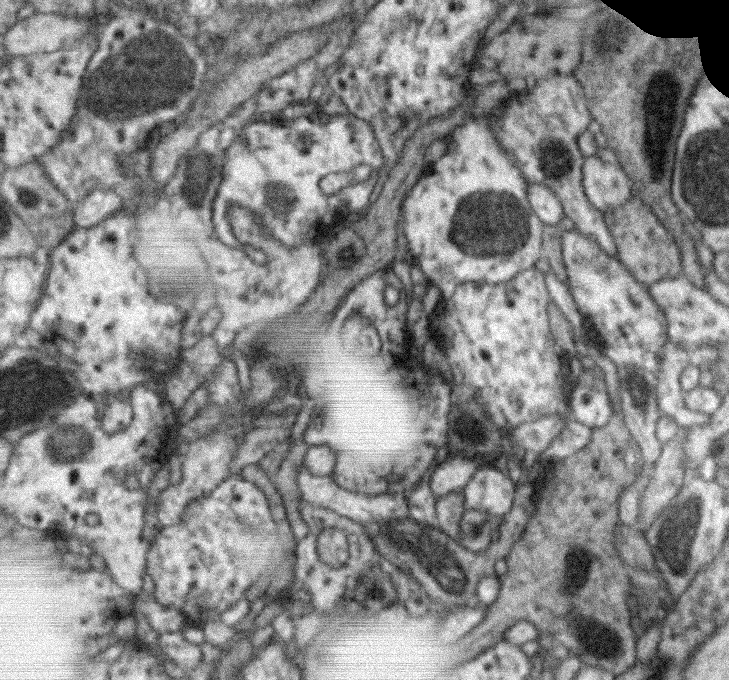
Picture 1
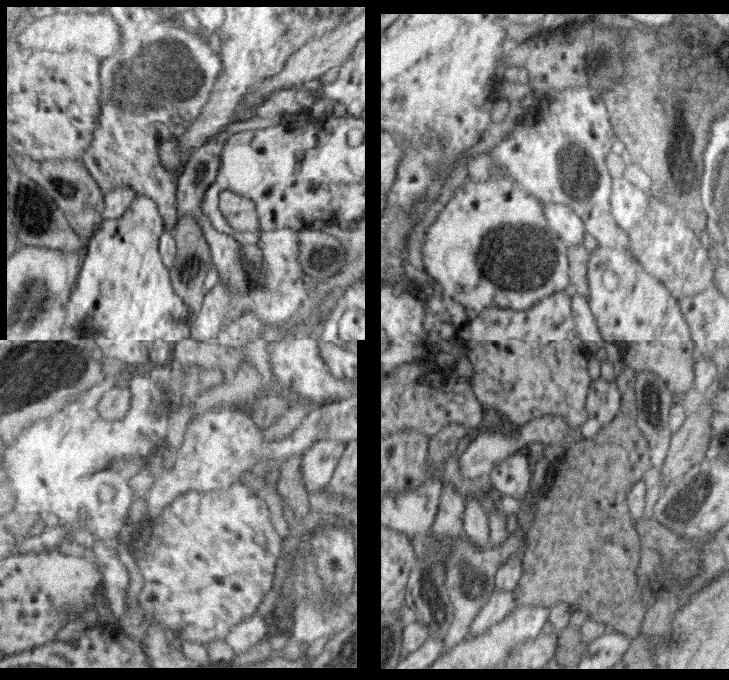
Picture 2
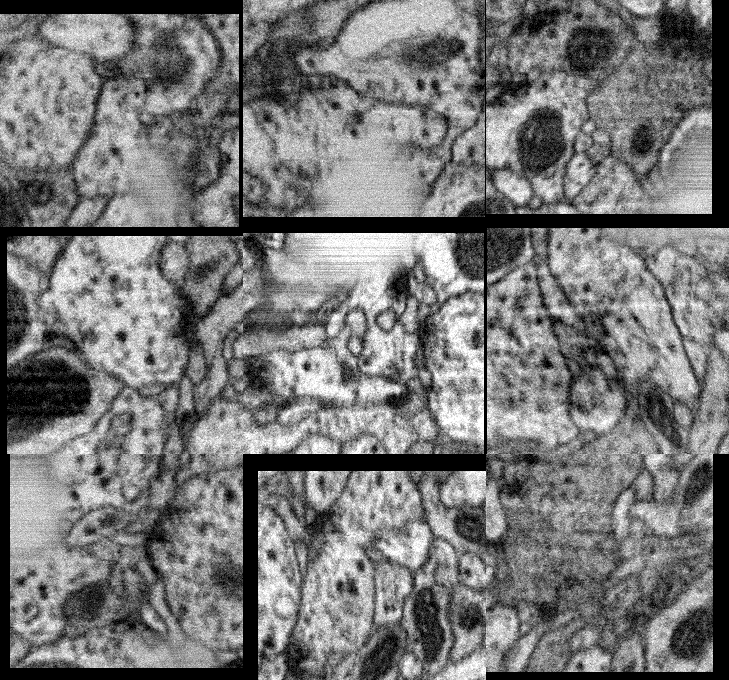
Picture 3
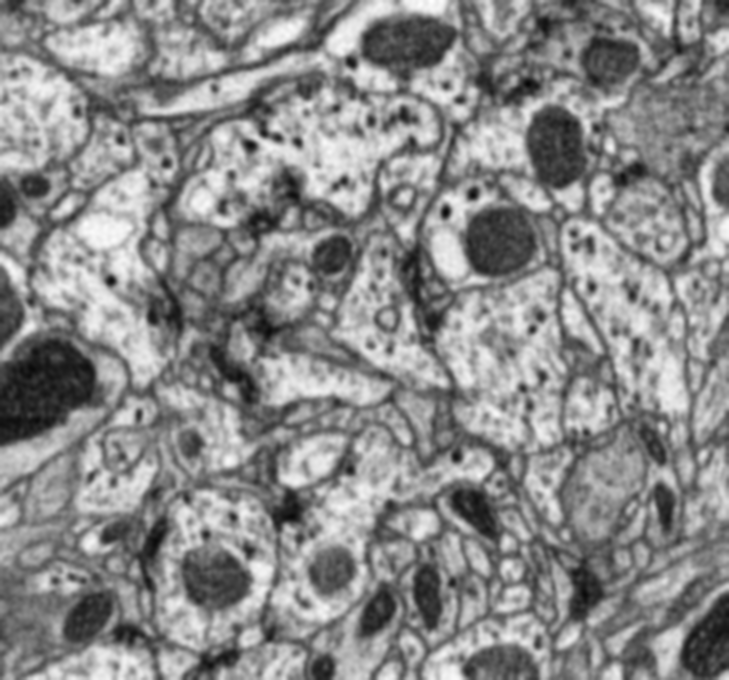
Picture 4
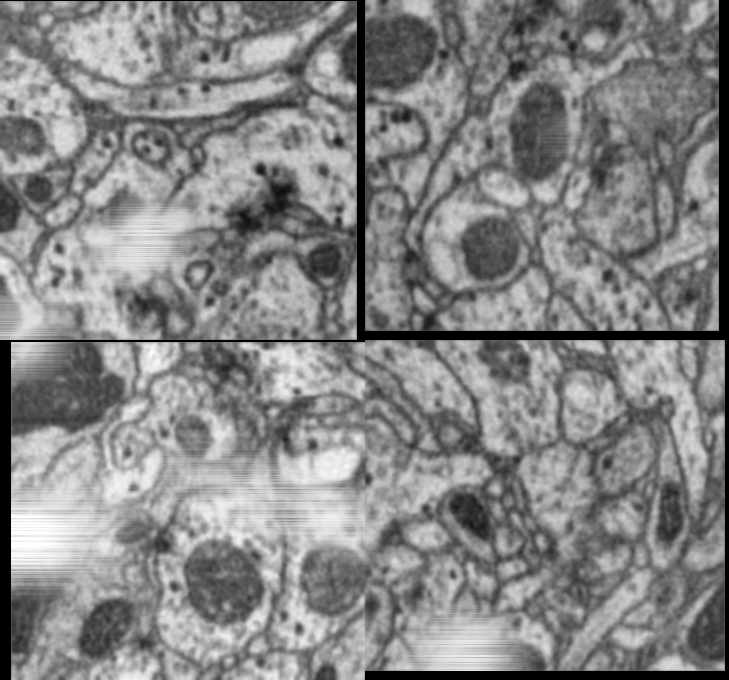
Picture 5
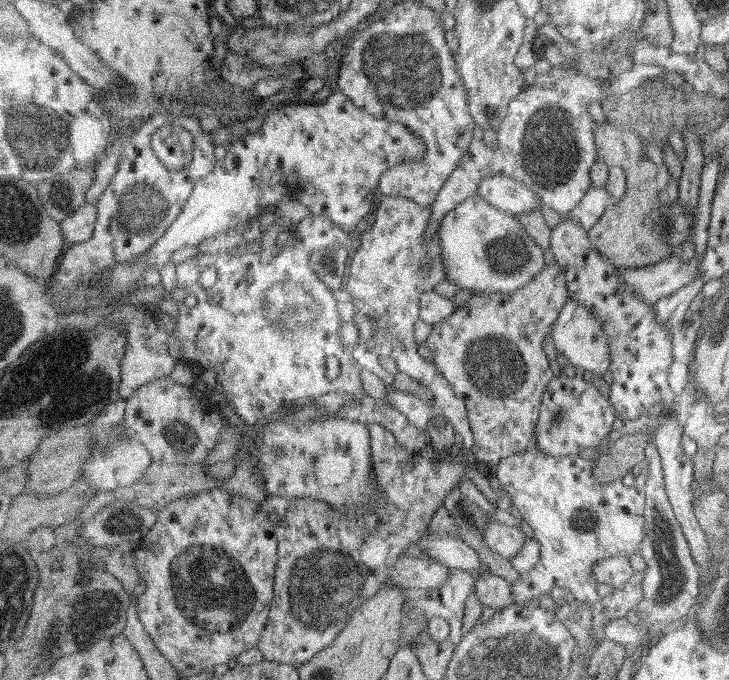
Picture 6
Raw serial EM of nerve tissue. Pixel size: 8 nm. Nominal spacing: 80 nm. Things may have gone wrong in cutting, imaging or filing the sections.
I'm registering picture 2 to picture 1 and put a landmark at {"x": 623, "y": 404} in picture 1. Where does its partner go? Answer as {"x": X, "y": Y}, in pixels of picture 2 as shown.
{"x": 633, "y": 403}

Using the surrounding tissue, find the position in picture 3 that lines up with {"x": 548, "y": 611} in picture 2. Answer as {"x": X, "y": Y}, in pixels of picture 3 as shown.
{"x": 517, "y": 618}

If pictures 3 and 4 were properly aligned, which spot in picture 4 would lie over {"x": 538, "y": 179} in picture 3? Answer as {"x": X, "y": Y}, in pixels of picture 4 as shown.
{"x": 563, "y": 191}

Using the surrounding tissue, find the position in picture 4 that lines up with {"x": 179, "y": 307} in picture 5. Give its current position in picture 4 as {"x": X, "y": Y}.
{"x": 189, "y": 310}

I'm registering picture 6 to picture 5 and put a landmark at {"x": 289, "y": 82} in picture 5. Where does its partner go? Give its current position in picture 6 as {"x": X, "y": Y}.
{"x": 314, "y": 79}

